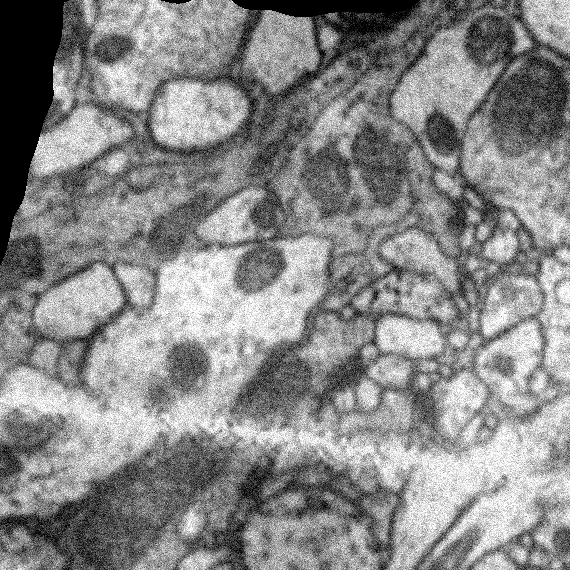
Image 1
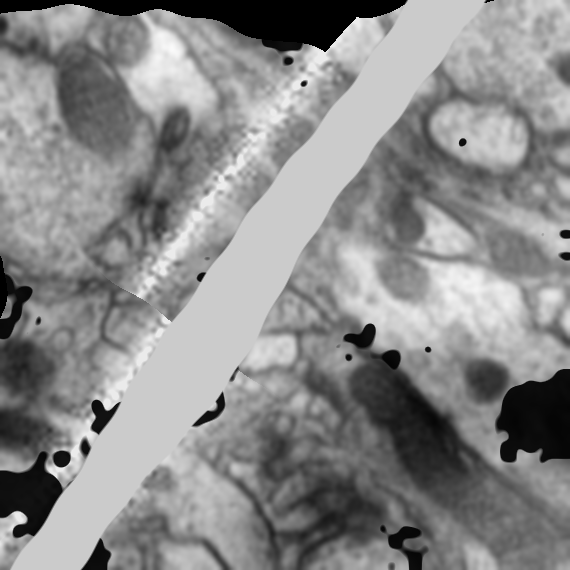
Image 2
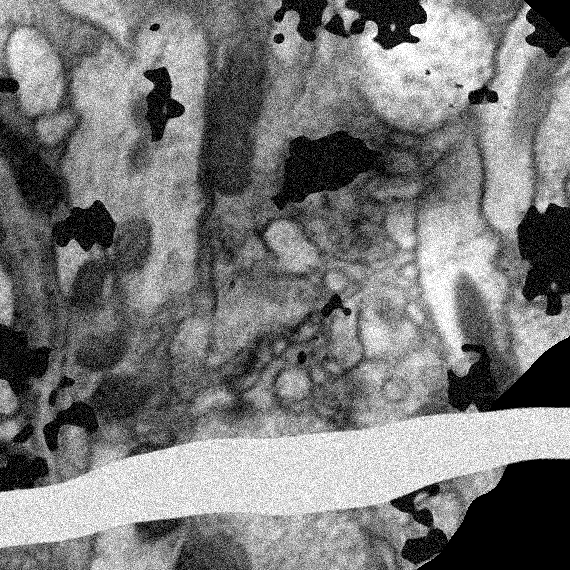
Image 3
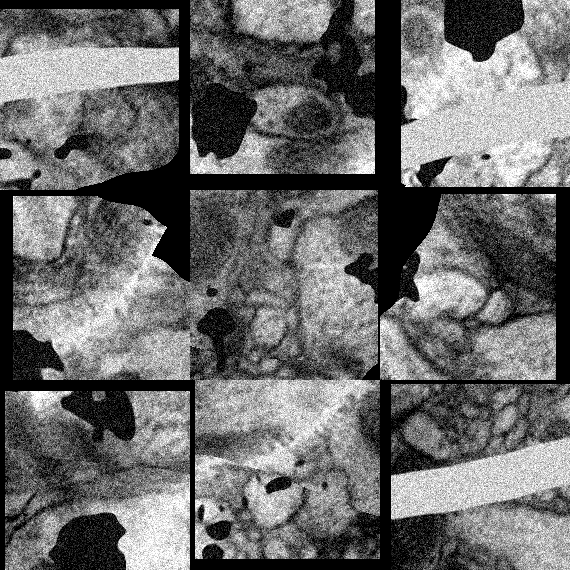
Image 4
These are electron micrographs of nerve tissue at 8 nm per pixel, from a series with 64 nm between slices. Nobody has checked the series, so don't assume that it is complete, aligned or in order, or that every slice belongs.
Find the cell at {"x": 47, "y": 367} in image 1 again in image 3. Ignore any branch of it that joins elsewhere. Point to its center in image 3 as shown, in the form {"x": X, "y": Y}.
{"x": 58, "y": 26}

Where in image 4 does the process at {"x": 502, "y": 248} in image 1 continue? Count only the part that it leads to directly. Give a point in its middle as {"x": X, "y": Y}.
{"x": 267, "y": 328}

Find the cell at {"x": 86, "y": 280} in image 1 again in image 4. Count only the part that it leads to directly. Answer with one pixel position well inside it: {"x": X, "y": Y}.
{"x": 444, "y": 293}

